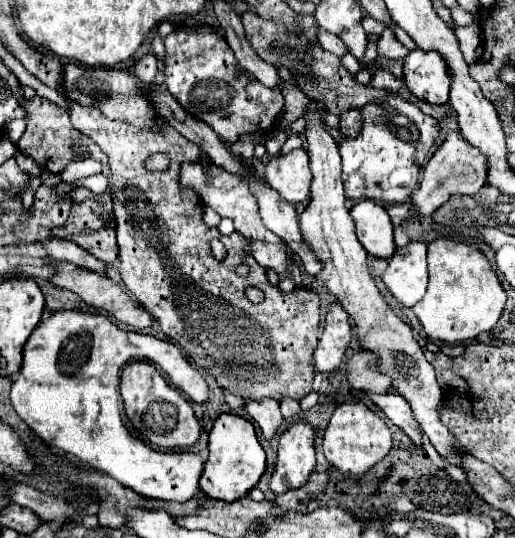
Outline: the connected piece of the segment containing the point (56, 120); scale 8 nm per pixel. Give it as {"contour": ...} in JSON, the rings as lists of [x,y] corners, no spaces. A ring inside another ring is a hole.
{"contour":[[[35,96],[31,100],[23,100],[23,108],[27,108],[27,114],[29,114],[27,116],[27,130],[21,136],[17,148],[23,154],[31,156],[41,168],[45,168],[47,172],[53,172],[53,174],[61,174],[69,162],[85,160],[85,158],[99,160],[103,166],[107,166],[107,156],[101,152],[101,148],[89,136],[79,134],[71,126],[71,120],[69,120],[65,108],[49,102],[47,98],[41,98],[41,96]]]}

